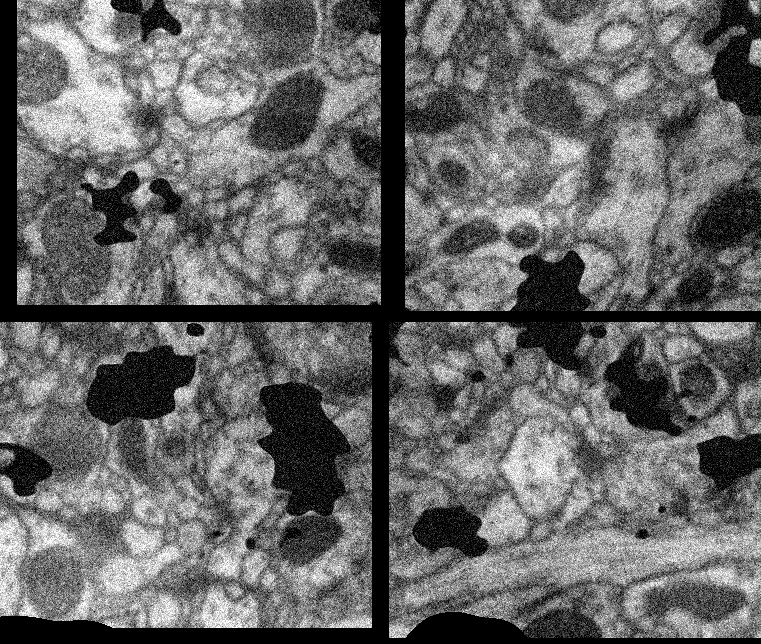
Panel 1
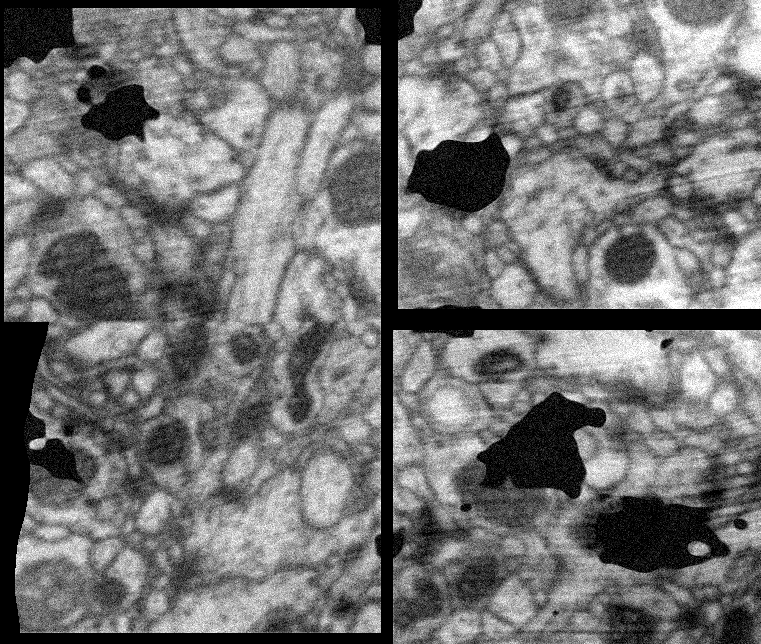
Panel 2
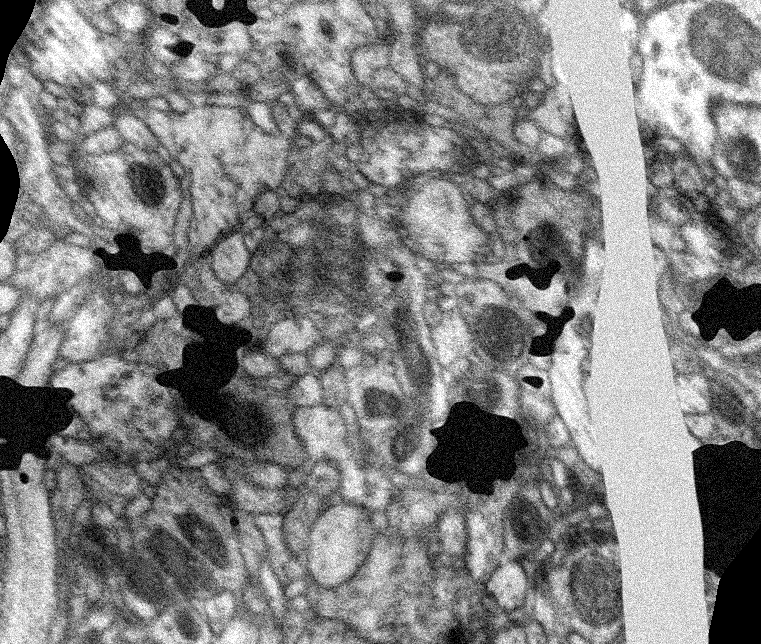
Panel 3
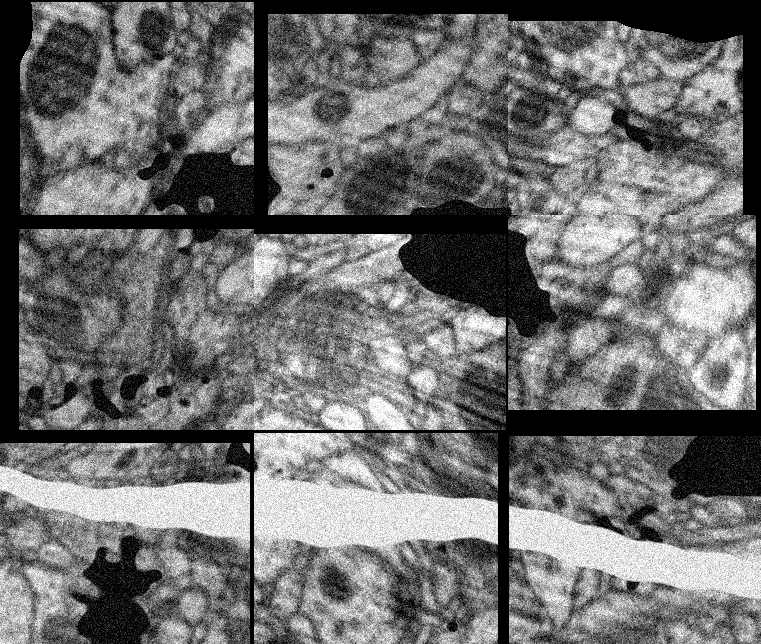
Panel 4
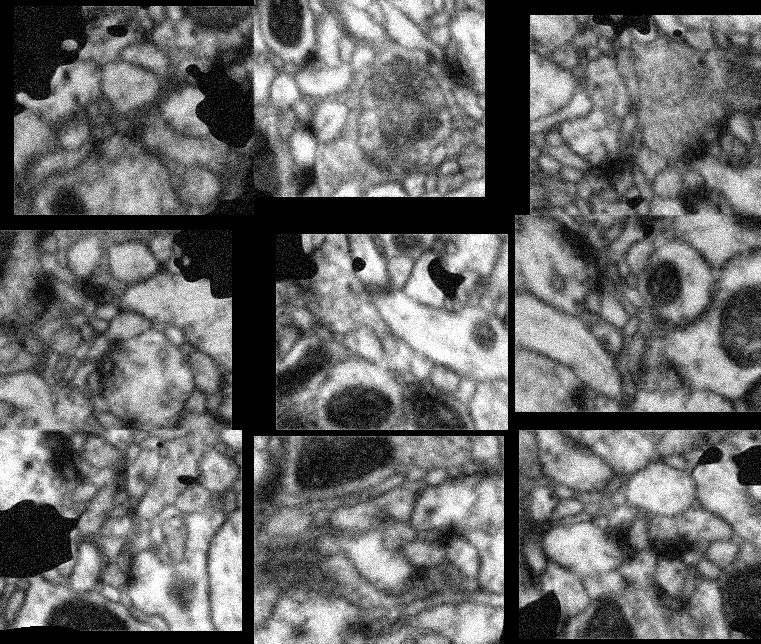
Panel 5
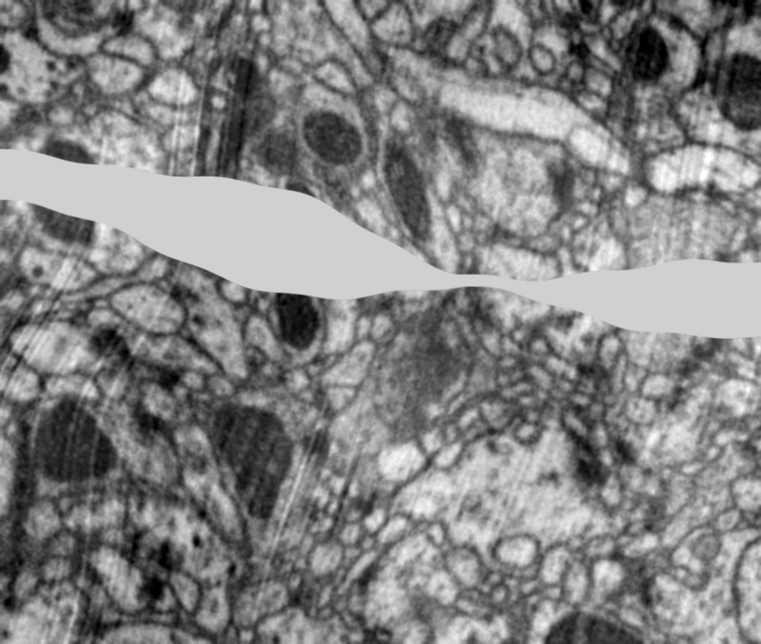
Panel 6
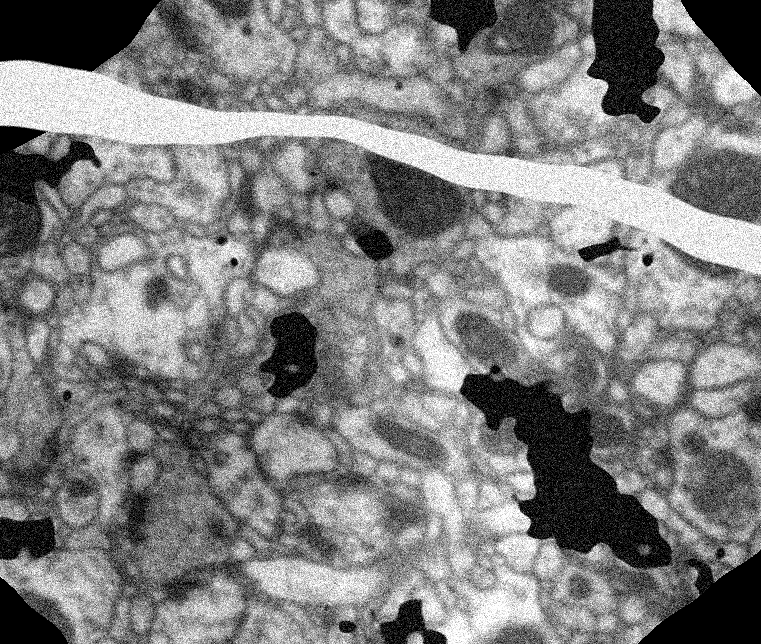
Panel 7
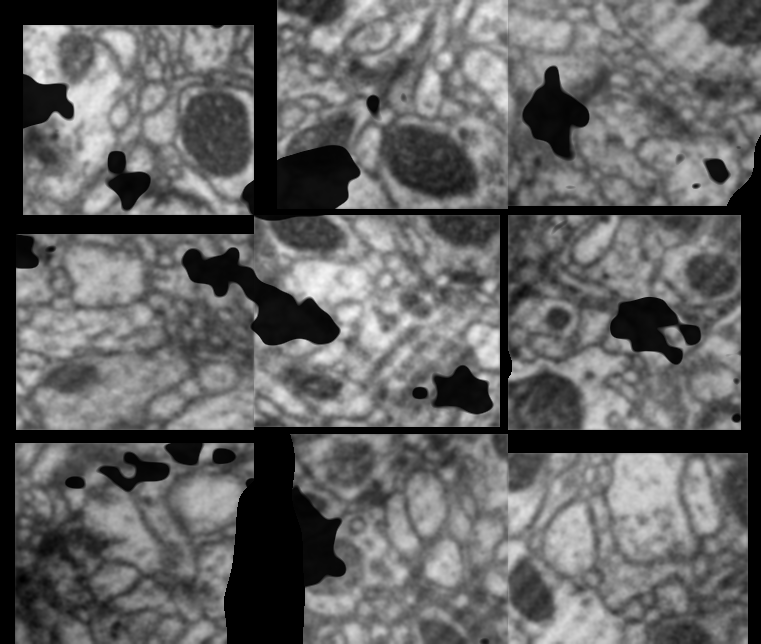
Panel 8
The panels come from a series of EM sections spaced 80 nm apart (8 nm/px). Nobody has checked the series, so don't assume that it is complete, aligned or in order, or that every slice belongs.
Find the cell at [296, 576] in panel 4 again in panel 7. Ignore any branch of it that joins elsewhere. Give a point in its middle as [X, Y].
[153, 220]

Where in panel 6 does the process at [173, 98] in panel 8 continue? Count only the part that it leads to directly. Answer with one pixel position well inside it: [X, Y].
[577, 581]

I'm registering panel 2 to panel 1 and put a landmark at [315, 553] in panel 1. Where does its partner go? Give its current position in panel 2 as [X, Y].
[645, 269]

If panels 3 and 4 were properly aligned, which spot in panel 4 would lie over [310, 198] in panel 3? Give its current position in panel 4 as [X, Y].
[263, 370]

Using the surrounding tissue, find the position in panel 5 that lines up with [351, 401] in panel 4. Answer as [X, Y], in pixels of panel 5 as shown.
[375, 186]

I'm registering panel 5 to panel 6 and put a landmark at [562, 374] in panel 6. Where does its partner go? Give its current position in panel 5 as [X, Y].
[577, 167]

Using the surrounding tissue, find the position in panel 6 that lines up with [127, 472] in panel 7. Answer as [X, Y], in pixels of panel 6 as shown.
[672, 396]

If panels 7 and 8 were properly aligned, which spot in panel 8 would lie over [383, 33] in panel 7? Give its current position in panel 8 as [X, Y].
[88, 579]

